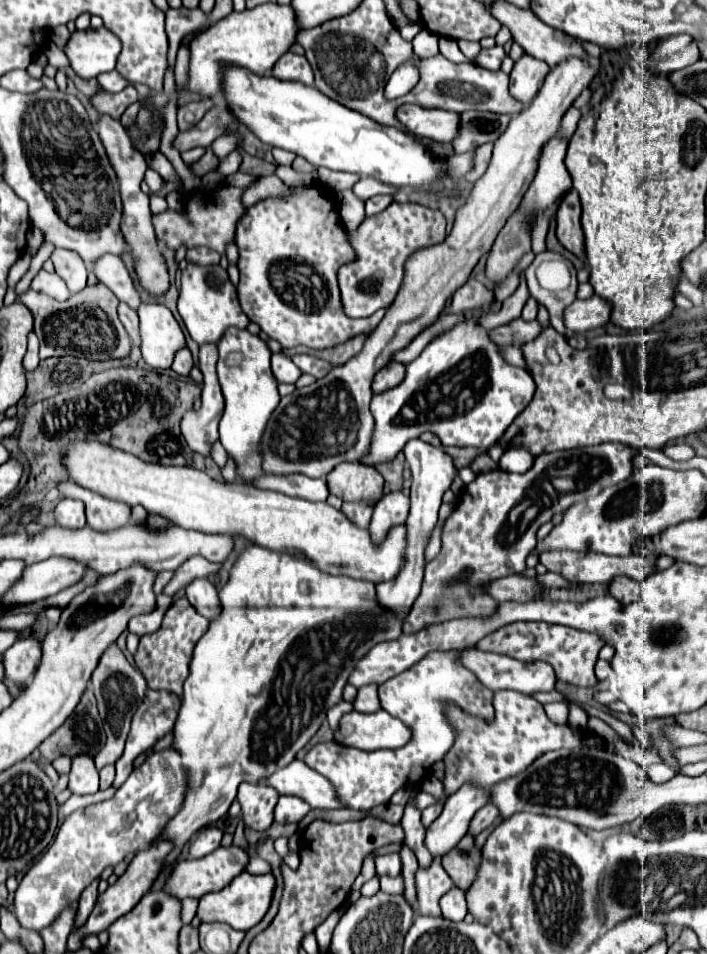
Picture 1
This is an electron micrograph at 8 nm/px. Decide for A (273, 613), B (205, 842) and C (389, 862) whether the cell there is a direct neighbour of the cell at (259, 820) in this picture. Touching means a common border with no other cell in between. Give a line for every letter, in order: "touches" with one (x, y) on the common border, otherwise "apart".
A: touches (247, 782)
B: apart
C: apart

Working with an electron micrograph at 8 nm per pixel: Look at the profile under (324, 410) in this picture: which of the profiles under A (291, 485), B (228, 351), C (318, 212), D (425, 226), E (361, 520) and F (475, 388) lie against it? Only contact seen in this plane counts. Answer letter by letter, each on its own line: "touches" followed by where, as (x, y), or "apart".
A: touches (294, 473)
B: touches (262, 435)
C: touches (377, 324)
D: touches (404, 265)
E: apart
F: touches (371, 430)

